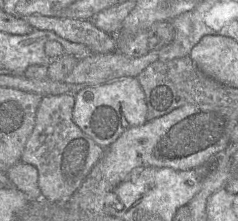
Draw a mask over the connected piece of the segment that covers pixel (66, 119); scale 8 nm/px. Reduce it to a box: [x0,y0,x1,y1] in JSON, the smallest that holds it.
[21,94,105,203]

